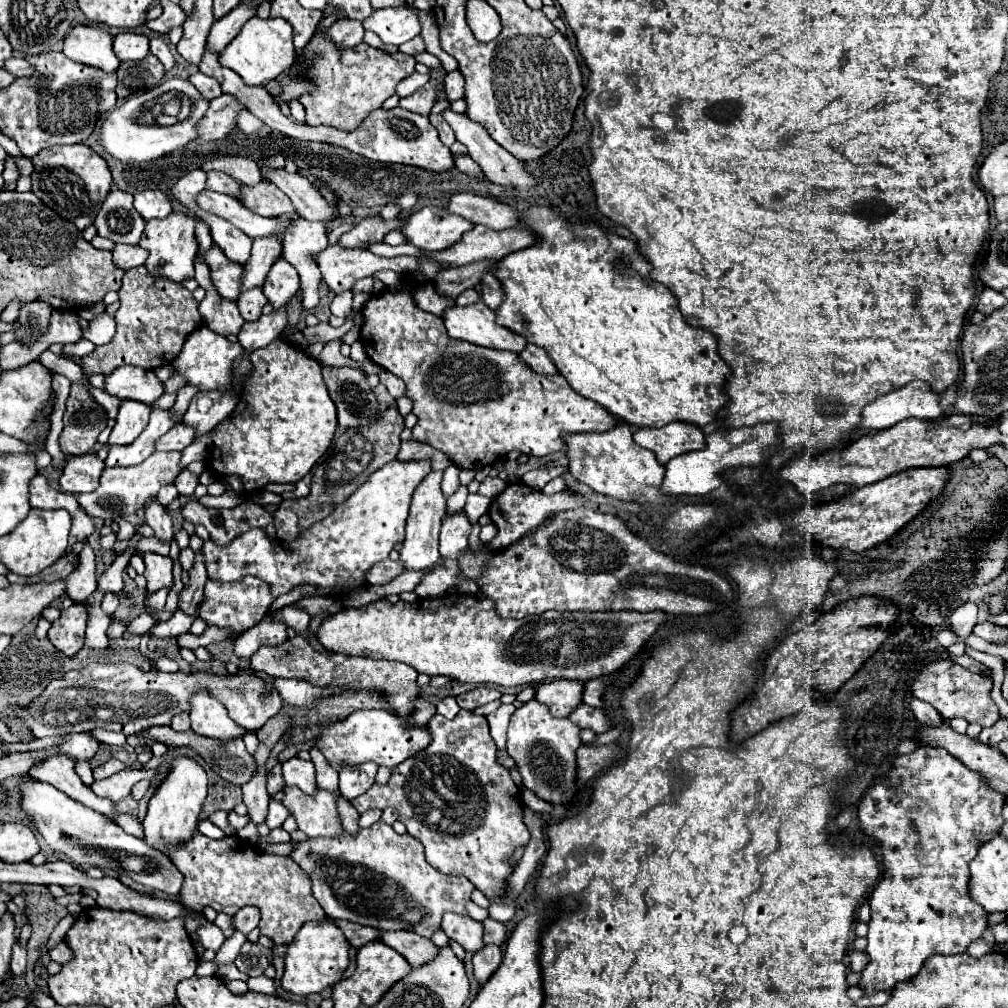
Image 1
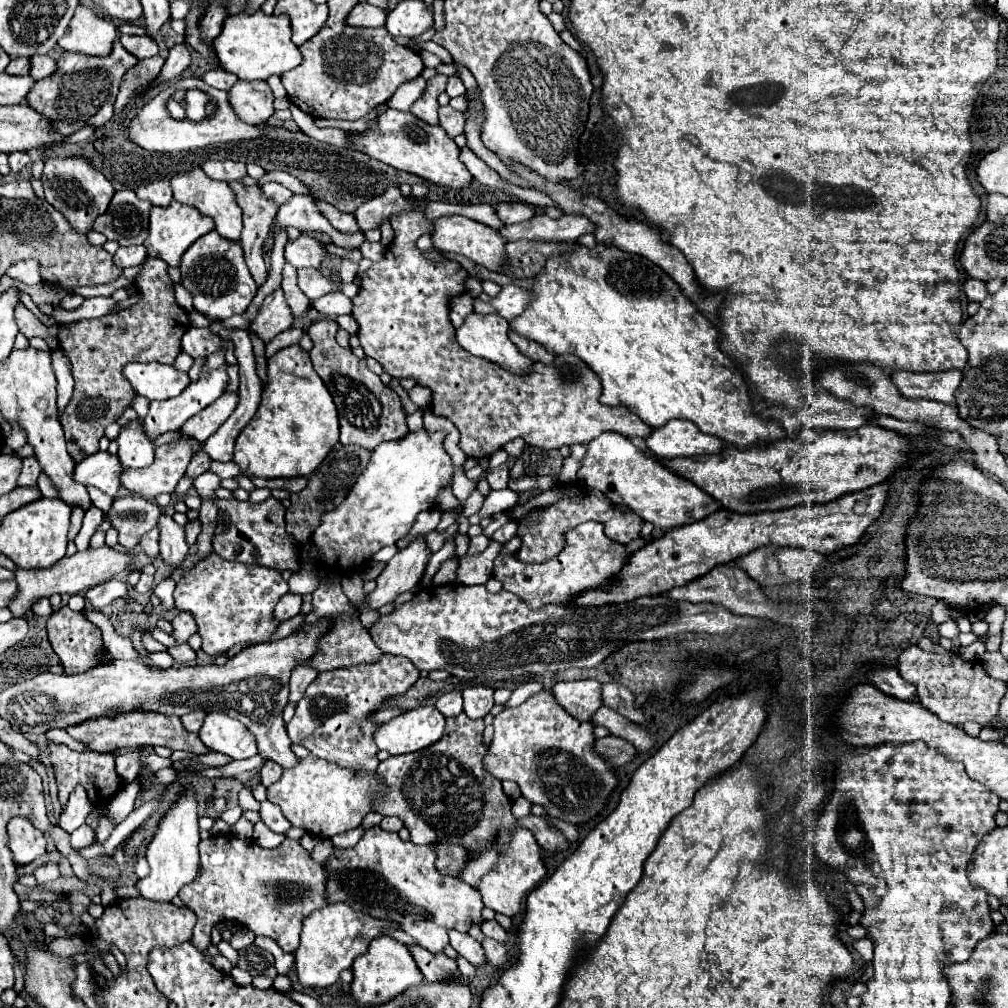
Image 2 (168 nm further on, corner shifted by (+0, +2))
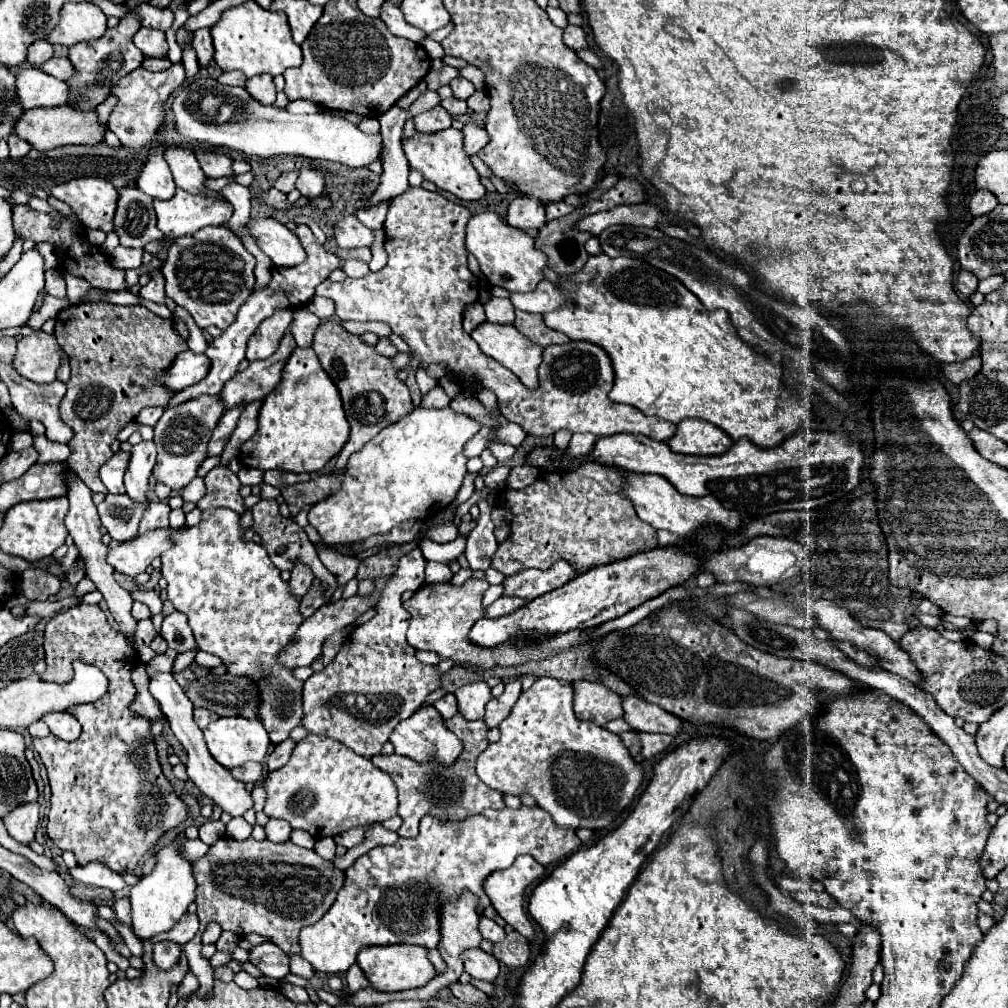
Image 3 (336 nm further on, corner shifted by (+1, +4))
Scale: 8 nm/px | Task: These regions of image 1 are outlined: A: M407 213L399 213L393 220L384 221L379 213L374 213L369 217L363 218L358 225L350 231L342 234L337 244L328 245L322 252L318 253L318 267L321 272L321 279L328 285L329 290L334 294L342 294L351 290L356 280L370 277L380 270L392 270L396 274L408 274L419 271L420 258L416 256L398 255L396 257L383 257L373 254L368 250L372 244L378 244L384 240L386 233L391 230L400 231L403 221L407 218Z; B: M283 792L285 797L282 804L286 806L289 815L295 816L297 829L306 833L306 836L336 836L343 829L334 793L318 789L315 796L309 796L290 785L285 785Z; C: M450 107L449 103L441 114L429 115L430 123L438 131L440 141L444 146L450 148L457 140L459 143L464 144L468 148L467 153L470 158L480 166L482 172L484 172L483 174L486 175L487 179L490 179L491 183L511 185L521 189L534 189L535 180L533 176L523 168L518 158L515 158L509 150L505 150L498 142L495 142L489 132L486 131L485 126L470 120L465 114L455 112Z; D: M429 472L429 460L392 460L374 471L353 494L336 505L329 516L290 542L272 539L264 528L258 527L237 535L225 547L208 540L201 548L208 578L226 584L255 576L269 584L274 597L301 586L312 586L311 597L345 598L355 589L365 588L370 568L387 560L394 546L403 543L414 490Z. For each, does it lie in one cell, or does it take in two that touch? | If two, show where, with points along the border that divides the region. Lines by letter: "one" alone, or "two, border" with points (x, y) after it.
A: two, border (337, 244), (341, 247), (367, 249)
B: one
C: two, border (441, 114), (451, 128), (456, 140)
D: one

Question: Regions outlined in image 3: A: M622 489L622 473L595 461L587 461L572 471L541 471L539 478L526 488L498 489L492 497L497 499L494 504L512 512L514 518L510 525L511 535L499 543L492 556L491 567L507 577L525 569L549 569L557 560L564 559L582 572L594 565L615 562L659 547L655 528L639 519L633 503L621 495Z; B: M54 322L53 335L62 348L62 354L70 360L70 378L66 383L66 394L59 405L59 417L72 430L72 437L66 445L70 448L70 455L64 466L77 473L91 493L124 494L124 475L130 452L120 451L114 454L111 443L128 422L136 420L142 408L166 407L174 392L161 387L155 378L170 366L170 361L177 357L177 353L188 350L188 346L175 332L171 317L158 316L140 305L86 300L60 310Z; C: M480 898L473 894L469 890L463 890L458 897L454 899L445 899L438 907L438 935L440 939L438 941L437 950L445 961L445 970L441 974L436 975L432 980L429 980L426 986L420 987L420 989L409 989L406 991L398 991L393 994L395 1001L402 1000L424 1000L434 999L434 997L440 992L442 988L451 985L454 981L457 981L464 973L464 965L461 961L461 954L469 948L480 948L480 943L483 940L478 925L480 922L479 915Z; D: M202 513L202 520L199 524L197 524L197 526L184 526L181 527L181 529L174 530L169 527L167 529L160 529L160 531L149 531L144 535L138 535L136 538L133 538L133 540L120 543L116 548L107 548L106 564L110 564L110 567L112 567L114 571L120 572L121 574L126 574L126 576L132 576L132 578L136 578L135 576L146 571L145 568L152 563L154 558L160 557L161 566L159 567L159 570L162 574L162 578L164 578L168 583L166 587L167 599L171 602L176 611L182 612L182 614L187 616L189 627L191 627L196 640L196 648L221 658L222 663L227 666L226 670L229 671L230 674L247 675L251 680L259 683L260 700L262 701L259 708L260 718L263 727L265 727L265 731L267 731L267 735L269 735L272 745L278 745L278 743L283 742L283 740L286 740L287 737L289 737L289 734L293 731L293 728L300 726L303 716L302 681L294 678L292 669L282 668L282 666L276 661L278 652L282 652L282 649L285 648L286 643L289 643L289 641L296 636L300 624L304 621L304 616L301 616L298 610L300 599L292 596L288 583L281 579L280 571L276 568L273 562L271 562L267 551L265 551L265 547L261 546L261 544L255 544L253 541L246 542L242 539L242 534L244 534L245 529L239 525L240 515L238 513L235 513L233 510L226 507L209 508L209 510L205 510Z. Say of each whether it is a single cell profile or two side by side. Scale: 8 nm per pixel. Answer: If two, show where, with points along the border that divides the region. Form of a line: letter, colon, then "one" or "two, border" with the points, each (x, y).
A: one
B: two, border (113, 453), (97, 469), (97, 475), (108, 492)
C: one
D: two, border (172, 529), (169, 533), (170, 544), (160, 557)

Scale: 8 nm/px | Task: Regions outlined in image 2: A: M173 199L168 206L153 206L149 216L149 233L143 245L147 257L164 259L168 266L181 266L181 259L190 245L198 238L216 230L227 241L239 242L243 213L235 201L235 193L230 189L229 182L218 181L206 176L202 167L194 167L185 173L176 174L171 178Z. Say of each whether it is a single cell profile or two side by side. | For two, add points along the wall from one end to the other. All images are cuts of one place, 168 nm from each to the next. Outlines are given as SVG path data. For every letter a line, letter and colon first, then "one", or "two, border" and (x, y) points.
A: two, border (173, 199), (175, 198), (193, 205), (206, 215), (209, 215), (213, 219), (215, 229)

